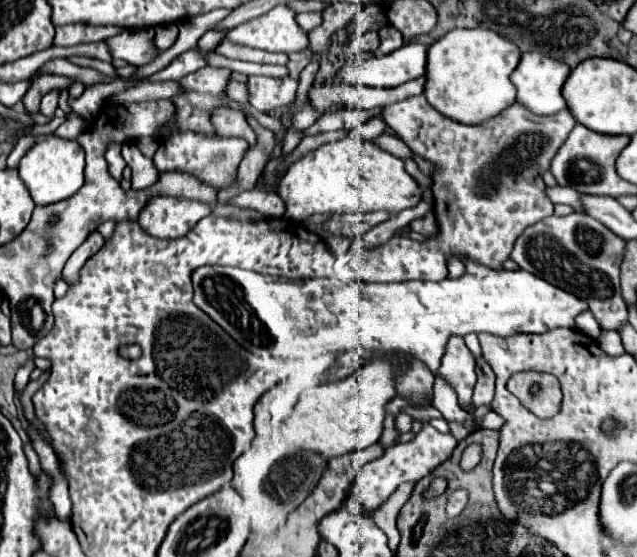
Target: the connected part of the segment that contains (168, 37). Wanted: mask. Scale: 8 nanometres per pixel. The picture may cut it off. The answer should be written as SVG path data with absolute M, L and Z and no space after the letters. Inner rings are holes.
M175 23L159 25L155 27L155 43L161 51L169 49L177 39L177 26Z

